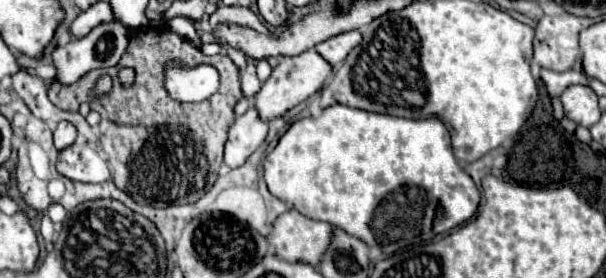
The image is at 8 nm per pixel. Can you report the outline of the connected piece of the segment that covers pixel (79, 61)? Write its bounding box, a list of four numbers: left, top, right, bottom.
[53,20,129,84]

